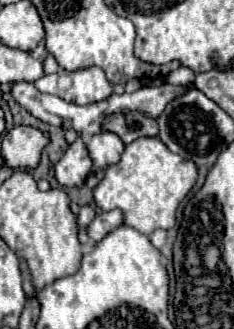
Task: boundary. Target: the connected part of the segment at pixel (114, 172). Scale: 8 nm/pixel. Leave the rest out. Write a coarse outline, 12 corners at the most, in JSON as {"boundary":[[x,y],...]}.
{"boundary":[[160,138],[126,144],[92,190],[142,234],[176,224],[198,172]]}

